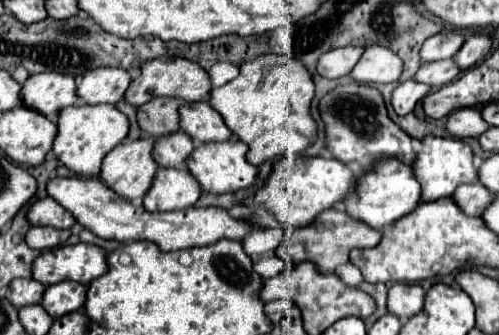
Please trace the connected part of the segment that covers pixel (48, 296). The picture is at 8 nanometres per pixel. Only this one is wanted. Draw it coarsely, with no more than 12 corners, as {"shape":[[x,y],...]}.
{"shape":[[75,281],[49,285],[43,309],[53,317],[83,309],[87,287]]}

